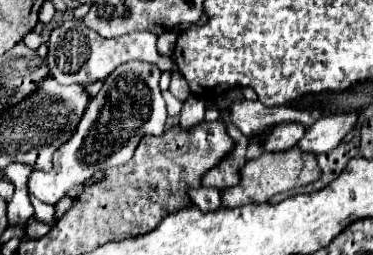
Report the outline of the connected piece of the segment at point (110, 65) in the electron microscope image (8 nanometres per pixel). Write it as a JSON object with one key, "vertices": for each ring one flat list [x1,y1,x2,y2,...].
{"vertices":[[68,18,60,26,56,26,50,34,46,66,56,82,82,84,82,86,106,78,118,66,132,62,132,60,154,64,162,72,178,72,178,66,172,58,158,54,156,40,158,40,158,36,154,32,132,32,132,34,126,34,120,38,102,38,100,34,90,30,82,20]]}

